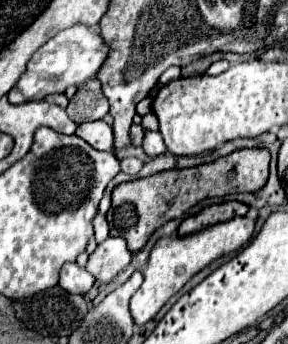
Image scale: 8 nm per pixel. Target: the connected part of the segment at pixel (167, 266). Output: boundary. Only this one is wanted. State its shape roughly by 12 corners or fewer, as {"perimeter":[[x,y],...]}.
{"perimeter":[[254,219],[158,239],[130,301],[148,323],[200,269],[242,249]]}

